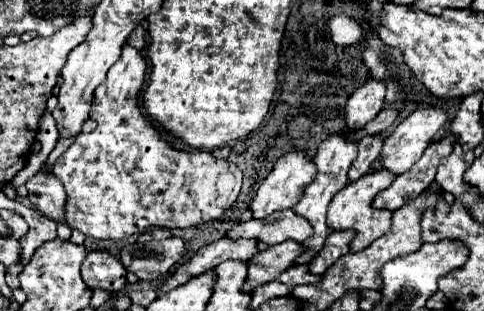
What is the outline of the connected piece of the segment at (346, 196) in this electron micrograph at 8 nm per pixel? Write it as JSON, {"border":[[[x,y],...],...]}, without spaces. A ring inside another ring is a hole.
{"border":[[[374,171],[368,173],[364,177],[360,177],[358,181],[346,185],[330,203],[328,207],[328,229],[332,231],[344,231],[344,229],[354,229],[356,237],[350,243],[350,253],[362,251],[366,249],[372,241],[376,241],[378,237],[382,237],[388,227],[390,227],[390,219],[392,219],[392,211],[386,209],[372,209],[372,199],[376,193],[380,193],[382,189],[390,187],[394,181],[394,175],[388,171]]]}

